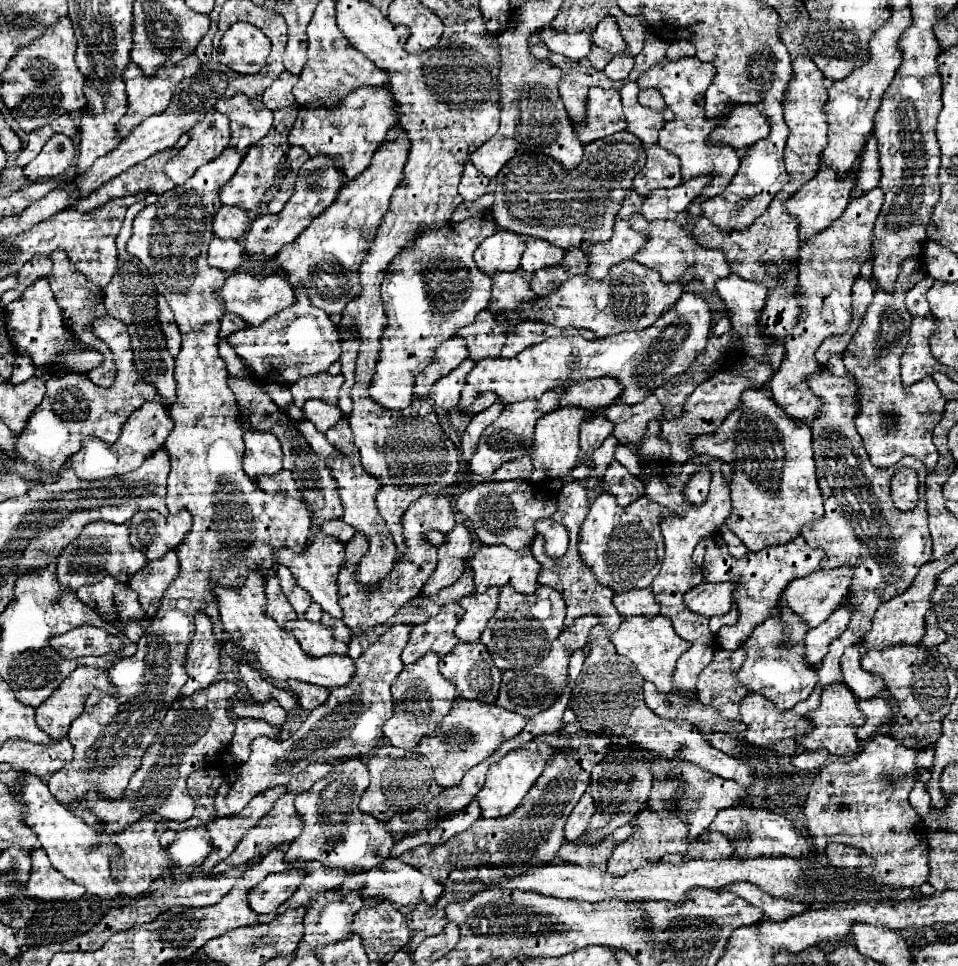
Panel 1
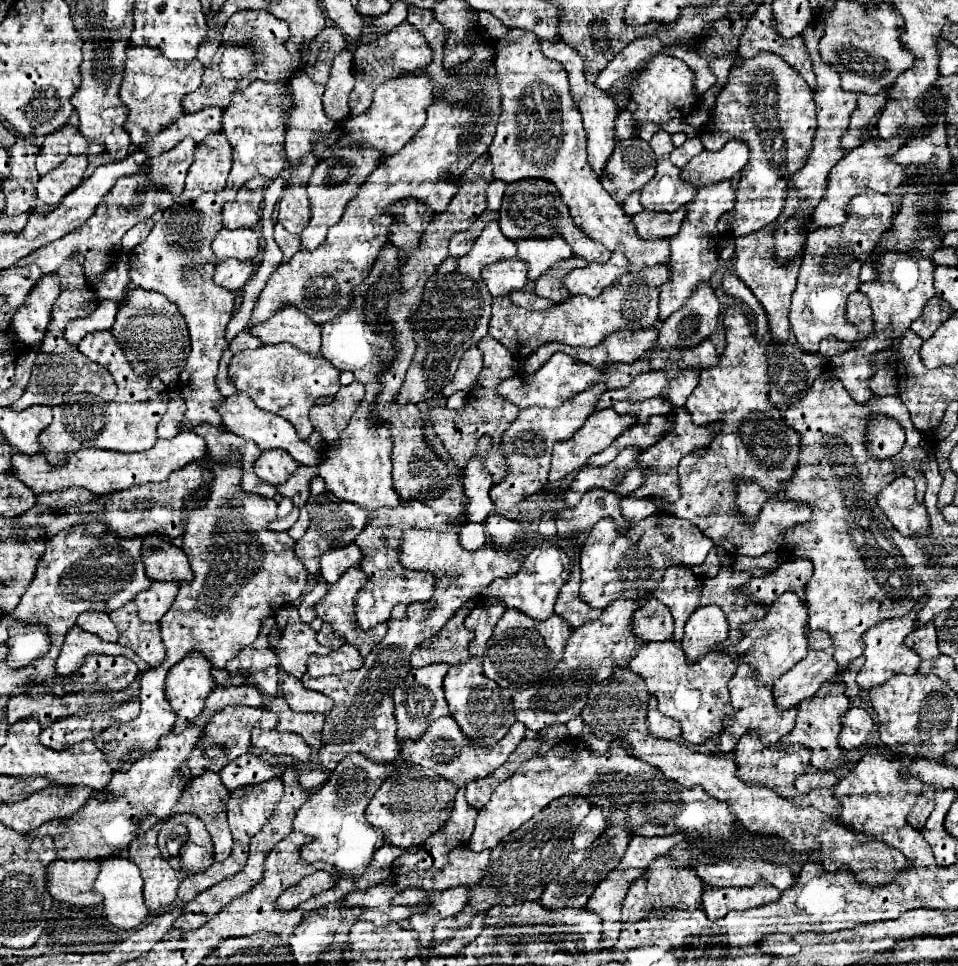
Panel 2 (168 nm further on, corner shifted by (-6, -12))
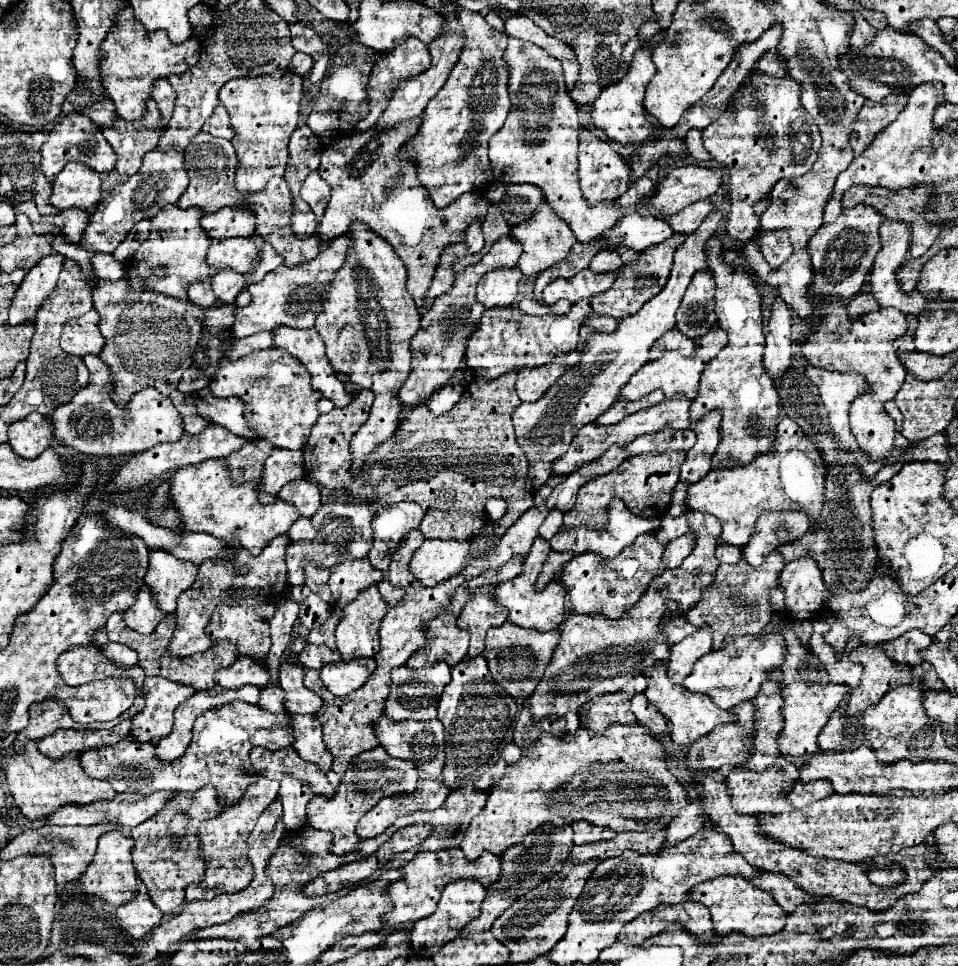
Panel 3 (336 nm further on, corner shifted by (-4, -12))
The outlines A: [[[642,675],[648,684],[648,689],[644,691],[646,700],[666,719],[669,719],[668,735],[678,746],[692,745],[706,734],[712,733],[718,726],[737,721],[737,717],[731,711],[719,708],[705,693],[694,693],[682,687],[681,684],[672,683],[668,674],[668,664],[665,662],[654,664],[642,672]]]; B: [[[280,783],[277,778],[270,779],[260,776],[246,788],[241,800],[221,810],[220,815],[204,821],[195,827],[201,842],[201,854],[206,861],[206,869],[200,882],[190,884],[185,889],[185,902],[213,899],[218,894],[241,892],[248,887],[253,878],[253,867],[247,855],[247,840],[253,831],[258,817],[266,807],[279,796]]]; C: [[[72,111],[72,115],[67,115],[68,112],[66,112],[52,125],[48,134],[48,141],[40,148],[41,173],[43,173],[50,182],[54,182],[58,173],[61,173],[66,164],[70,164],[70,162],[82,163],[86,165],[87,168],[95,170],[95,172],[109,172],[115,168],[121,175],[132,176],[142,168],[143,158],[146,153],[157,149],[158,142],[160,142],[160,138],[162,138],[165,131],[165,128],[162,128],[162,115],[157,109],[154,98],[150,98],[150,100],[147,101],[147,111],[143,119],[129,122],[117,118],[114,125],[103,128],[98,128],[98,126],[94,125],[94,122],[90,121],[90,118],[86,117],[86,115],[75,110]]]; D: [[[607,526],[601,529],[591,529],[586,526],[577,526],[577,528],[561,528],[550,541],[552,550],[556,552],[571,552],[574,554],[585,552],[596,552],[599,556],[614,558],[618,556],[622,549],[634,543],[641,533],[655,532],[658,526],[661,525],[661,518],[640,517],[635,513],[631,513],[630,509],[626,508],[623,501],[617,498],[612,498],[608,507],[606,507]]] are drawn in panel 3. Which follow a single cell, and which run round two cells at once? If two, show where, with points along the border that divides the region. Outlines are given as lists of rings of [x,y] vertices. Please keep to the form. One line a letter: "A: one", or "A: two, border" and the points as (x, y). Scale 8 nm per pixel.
A: one
B: one
C: two, border (101, 128), (101, 133), (117, 156), (115, 167)
D: one

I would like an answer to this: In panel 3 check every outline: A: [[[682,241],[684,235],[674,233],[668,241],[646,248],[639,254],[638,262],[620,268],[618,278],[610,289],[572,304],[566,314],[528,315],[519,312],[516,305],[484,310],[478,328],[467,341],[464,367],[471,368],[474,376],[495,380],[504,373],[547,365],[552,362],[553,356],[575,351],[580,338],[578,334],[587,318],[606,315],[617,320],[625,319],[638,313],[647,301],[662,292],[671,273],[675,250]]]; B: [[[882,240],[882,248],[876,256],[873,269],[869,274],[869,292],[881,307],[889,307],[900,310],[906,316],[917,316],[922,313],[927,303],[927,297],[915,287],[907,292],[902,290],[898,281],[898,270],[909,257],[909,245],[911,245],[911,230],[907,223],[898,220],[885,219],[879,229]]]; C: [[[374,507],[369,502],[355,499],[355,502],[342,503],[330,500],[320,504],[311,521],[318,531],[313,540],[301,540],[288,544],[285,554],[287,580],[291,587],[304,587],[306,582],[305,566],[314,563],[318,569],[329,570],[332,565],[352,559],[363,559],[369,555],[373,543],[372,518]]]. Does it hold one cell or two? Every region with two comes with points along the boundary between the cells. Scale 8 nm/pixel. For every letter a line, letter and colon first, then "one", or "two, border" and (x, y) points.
A: one
B: one
C: one

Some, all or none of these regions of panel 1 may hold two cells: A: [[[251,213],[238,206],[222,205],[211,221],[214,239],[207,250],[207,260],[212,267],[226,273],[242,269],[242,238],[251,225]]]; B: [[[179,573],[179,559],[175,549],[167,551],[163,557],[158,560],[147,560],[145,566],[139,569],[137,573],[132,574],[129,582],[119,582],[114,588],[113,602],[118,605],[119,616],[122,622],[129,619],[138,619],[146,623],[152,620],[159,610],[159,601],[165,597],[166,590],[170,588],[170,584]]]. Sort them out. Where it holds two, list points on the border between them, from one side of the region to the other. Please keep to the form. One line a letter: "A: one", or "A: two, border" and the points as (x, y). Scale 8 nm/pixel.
A: two, border (214, 236), (234, 238), (241, 241)
B: two, border (128, 583), (128, 586), (137, 595), (137, 603), (146, 620)

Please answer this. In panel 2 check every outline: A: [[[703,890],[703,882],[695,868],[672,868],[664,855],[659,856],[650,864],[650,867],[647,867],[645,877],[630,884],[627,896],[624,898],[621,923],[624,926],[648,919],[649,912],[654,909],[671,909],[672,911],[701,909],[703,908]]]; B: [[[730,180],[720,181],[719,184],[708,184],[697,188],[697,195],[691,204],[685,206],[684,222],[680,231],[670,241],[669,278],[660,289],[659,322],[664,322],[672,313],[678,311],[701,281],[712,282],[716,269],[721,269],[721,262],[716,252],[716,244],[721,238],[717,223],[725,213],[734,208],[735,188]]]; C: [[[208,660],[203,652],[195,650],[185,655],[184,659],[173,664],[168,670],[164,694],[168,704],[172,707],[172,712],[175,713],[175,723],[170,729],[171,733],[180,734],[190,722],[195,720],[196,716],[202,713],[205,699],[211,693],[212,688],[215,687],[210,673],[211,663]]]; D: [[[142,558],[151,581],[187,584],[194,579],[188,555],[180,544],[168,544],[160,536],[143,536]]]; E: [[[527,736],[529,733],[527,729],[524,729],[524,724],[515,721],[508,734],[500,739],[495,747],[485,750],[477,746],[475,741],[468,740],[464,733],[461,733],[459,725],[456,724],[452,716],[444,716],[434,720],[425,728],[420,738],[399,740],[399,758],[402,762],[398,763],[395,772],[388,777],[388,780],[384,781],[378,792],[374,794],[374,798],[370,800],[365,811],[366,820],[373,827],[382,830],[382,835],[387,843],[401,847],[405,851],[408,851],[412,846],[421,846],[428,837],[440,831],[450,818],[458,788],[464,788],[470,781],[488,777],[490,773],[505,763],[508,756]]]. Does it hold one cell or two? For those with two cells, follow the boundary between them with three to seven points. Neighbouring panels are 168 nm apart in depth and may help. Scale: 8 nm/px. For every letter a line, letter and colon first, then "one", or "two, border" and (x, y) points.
A: one
B: one
C: one
D: one
E: two, border (401, 762), (429, 767), (440, 776), (451, 780), (458, 787)

